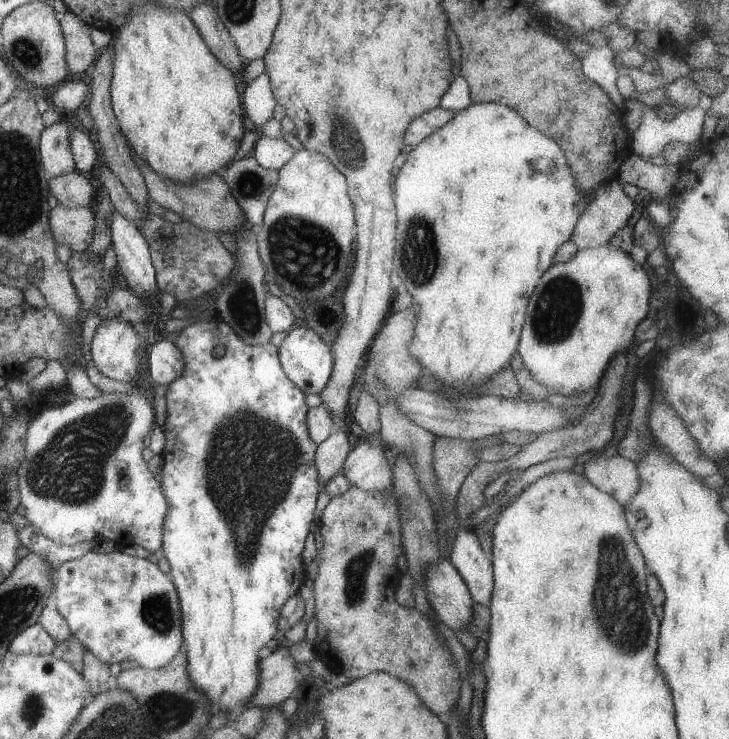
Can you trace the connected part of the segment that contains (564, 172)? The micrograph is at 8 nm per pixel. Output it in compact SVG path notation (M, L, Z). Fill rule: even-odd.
M482 102L470 104L468 108L454 112L454 118L448 124L434 130L428 138L422 140L410 151L406 162L398 172L394 199L398 222L400 222L396 224L396 256L394 256L396 268L394 270L398 272L401 282L408 288L410 295L414 296L414 302L420 306L418 324L416 324L414 338L408 344L408 350L412 352L414 358L418 358L418 362L424 366L427 374L437 381L442 380L443 388L438 388L438 392L452 390L446 394L462 396L456 390L482 386L502 368L510 365L514 352L518 349L530 296L534 293L542 274L555 264L554 254L558 246L570 241L572 230L580 214L588 208L590 198L585 192L578 192L566 156L554 140L525 122L516 110L501 103ZM400 242L410 242L410 244L406 244L406 248L400 250Z

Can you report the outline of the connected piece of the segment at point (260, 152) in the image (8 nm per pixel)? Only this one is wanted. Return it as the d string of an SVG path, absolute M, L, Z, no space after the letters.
M263 137L255 142L251 155L263 168L278 171L294 156L295 152L282 137Z

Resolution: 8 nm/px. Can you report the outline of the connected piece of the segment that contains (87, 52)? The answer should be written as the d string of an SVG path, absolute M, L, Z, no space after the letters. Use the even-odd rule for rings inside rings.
M71 11L63 14L59 22L65 39L67 69L79 77L94 64L100 53L91 39L92 27Z

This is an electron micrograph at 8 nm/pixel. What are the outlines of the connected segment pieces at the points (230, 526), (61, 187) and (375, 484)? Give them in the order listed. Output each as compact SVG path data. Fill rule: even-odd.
M212 314L208 319L200 320L177 332L178 336L174 345L182 352L184 371L176 380L170 382L166 392L168 418L164 424L163 432L166 435L166 445L161 456L164 460L160 476L161 488L164 492L168 509L164 516L163 544L160 555L165 557L171 567L171 578L174 580L180 607L182 608L182 636L184 646L188 648L188 676L202 690L208 698L212 713L227 712L235 706L246 706L248 700L256 694L260 666L258 666L258 651L271 642L278 631L278 616L284 602L292 594L299 593L307 578L307 570L302 562L302 552L305 541L313 527L314 513L318 496L320 494L320 481L315 463L317 444L310 440L307 430L306 416L308 406L305 395L297 388L292 380L288 379L280 363L278 347L268 342L264 345L250 346L230 328L219 315ZM216 348L222 348L224 354L216 356Z
M77 170L71 174L51 176L48 186L50 194L64 207L89 206L95 194L90 180L84 178Z
M365 440L356 446L348 454L342 473L352 486L364 491L387 491L393 486L393 469L390 468L380 443Z

